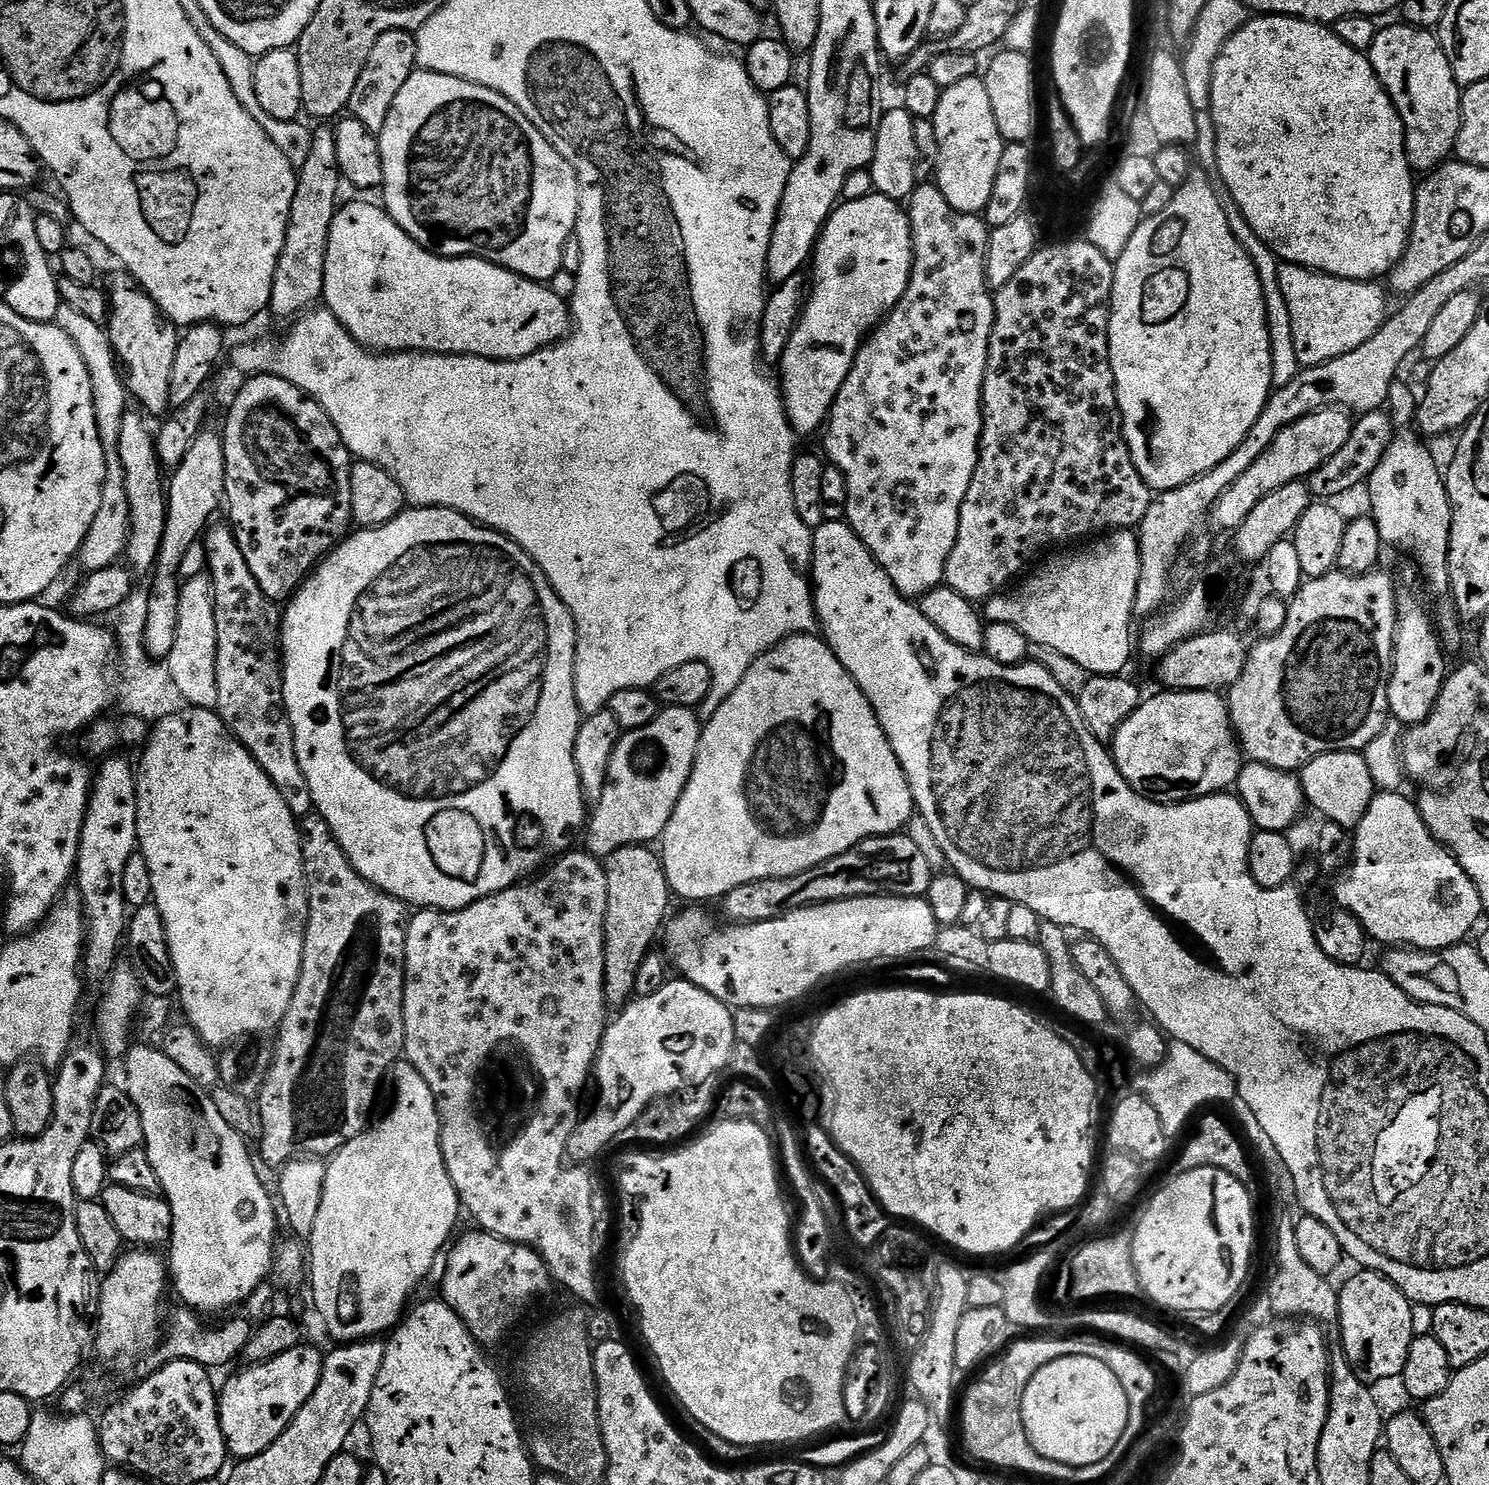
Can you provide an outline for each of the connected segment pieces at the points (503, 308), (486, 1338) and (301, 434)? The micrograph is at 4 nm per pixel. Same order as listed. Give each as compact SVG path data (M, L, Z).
M357 198L343 205L337 211L334 222L330 226L330 242L326 250L326 278L324 290L326 293L326 307L342 322L345 330L357 342L377 354L391 354L393 352L441 352L455 356L481 356L487 360L521 360L534 354L539 348L549 348L557 344L570 332L570 308L558 293L547 283L538 280L527 280L524 276L514 274L502 266L492 264L488 260L479 260L476 256L457 256L449 258L438 256L424 248L417 240L410 238L389 212L384 211L379 203L367 204L367 199Z
M475 1231L462 1237L458 1244L453 1243L447 1253L449 1256L448 1265L444 1268L442 1299L463 1318L481 1345L489 1346L488 1344L502 1343L508 1336L508 1304L513 1304L516 1308L526 1307L531 1300L546 1295L554 1288L554 1279L546 1262L530 1246L504 1240L493 1232Z
M261 374L249 376L243 381L245 384L236 392L232 400L232 409L228 412L228 421L222 427L222 439L224 441L224 495L226 497L227 519L235 535L238 546L242 550L242 558L246 558L246 566L250 566L250 574L254 574L254 582L266 594L268 600L287 602L296 595L297 588L308 578L309 572L349 535L353 527L352 507L350 506L350 474L354 457L348 447L342 442L342 434L338 434L338 426L330 422L326 410L317 400L307 396L298 386L286 382L280 376Z

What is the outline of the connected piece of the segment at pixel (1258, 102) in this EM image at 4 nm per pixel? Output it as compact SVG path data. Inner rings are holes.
M1253 15L1222 46L1218 62L1214 62L1214 82L1210 86L1210 111L1214 118L1216 145L1218 146L1218 174L1226 182L1226 190L1238 202L1250 230L1272 248L1272 252L1285 264L1297 264L1303 268L1312 268L1316 272L1325 272L1347 280L1379 281L1387 277L1402 258L1407 248L1408 237L1414 220L1417 181L1408 167L1406 142L1404 141L1404 123L1374 74L1374 66L1365 53L1350 50L1342 38L1329 25L1316 24L1312 20L1303 20L1297 16Z

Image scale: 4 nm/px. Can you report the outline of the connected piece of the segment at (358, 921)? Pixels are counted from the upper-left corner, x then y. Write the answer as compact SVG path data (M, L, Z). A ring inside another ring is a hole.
M318 814L303 817L299 821L300 845L304 859L304 877L308 887L308 929L304 935L304 961L300 971L300 981L294 990L294 998L288 1007L284 1021L280 1023L278 1037L280 1045L274 1048L272 1067L266 1073L266 1079L258 1093L258 1107L262 1118L262 1134L258 1141L259 1159L268 1164L283 1166L300 1157L328 1158L346 1142L355 1136L361 1136L373 1119L372 1107L376 1104L376 1095L380 1092L380 1083L389 1079L390 1073L398 1061L404 1056L404 959L406 958L406 934L410 919L409 905L403 904L398 898L378 890L346 858L342 846L334 838L326 818Z

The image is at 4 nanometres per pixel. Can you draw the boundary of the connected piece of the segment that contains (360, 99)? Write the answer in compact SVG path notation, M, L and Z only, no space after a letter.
M390 30L378 38L374 50L370 50L370 58L366 58L366 66L362 66L362 75L358 78L358 86L354 86L354 94L350 94L347 111L351 119L362 122L366 130L378 134L386 126L386 118L390 118L390 106L394 106L394 98L398 98L398 90L406 86L406 78L417 71L416 55L418 46L412 32Z

